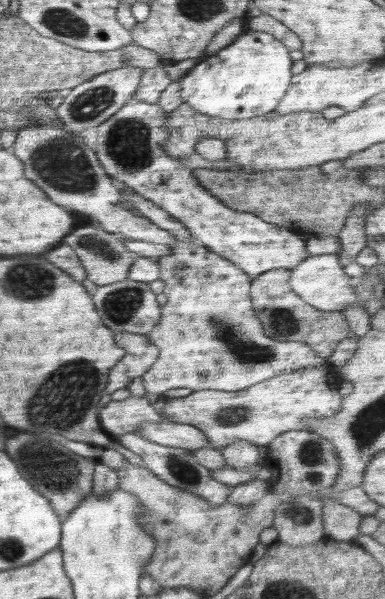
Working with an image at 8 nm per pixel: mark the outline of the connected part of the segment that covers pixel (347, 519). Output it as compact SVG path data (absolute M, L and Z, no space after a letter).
M331 497L323 502L322 522L324 533L336 541L355 541L359 535L359 525L363 518L352 507L342 505Z

